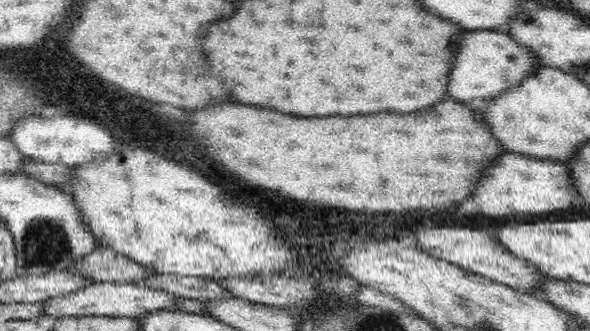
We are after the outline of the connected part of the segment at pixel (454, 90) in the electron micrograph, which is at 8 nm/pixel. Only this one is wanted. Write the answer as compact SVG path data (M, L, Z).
M496 30L466 31L460 35L454 51L456 55L448 81L448 97L470 105L500 95L504 89L518 85L524 77L543 67L527 47L517 45L514 38Z

